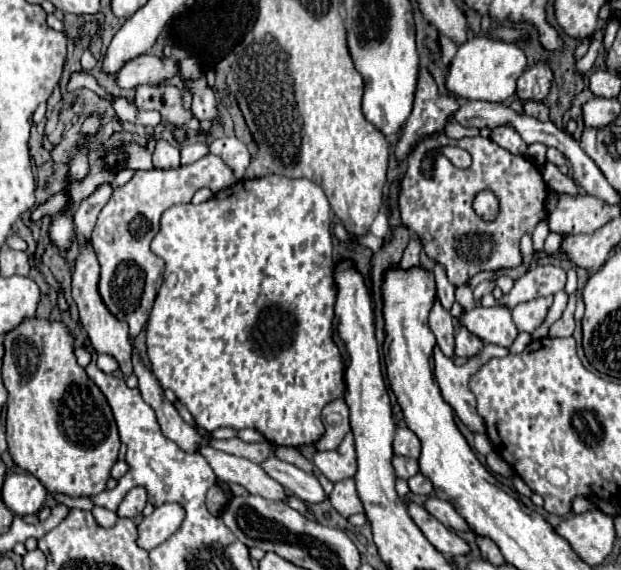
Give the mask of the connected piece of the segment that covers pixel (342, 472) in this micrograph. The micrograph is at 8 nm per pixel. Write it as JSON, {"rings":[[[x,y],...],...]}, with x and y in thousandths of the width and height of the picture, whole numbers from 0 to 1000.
{"rings":[[[559,760],[552,777],[539,791],[510,791],[504,802],[504,816],[536,847],[568,840],[575,830],[568,760]]]}

